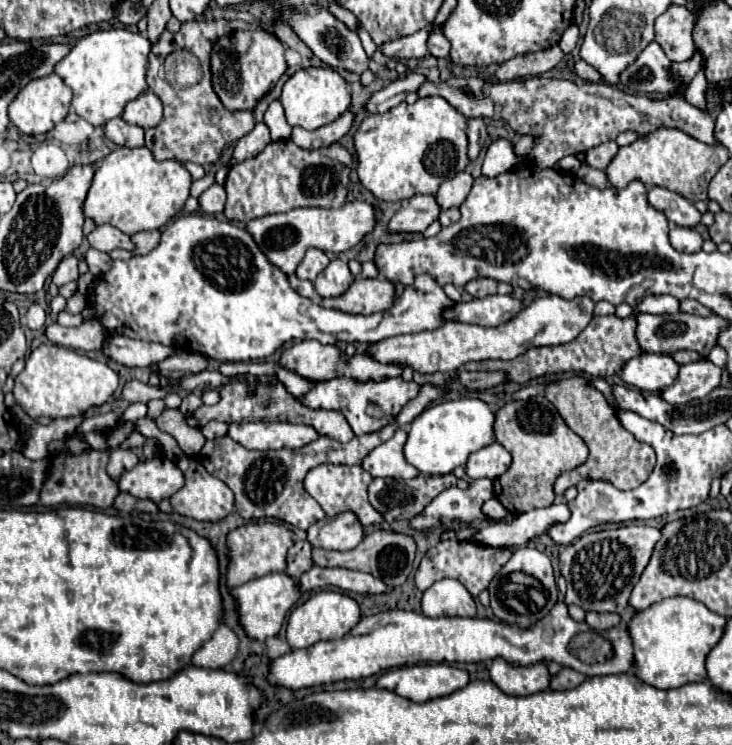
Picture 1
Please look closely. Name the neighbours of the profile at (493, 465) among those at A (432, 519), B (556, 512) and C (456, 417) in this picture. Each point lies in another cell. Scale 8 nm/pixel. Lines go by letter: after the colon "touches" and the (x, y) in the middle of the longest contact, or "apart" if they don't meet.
A: touches (482, 478)
B: apart
C: touches (477, 449)

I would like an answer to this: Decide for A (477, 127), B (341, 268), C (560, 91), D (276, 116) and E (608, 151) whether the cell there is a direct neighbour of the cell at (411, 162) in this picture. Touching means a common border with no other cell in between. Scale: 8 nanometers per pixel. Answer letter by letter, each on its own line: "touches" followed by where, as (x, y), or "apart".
A: touches (467, 141)
B: apart
C: touches (449, 104)
D: apart
E: apart

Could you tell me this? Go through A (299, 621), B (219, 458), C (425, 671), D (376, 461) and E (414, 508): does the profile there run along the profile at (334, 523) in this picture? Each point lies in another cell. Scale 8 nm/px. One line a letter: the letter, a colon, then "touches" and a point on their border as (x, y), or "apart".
A: apart
B: touches (315, 522)
C: apart
D: apart
E: apart

